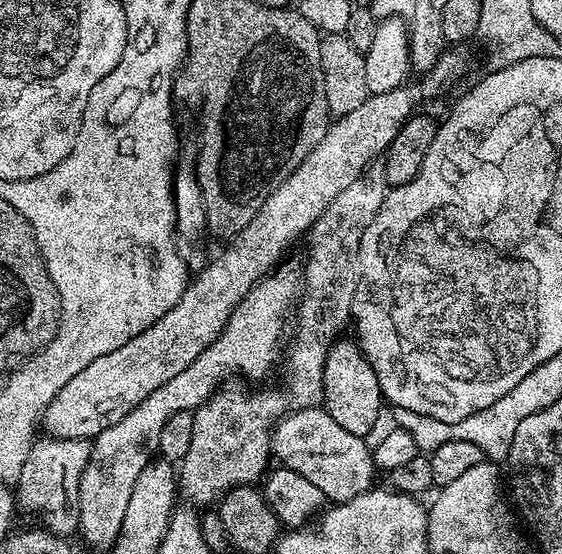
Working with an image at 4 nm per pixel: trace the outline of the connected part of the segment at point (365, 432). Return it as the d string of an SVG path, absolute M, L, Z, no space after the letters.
M338 340L333 350L329 352L329 358L325 364L325 400L323 408L325 412L343 427L343 431L351 431L351 435L368 438L369 432L377 425L381 417L381 405L383 398L379 379L371 367L371 363L365 357L360 344L356 340Z

